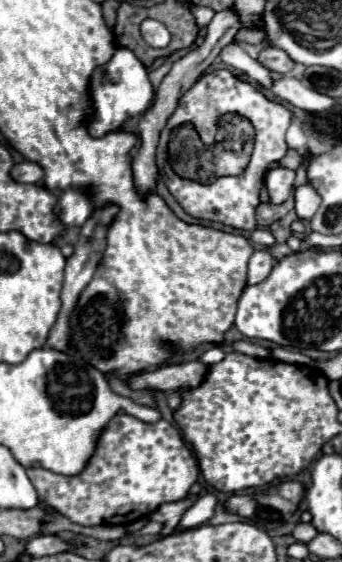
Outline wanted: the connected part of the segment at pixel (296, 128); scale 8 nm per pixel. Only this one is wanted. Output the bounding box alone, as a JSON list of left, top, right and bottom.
[287,121,307,151]

